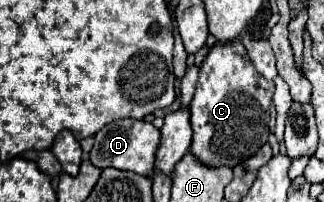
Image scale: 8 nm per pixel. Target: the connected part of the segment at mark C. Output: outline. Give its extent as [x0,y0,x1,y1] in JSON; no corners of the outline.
[191,39,275,167]

